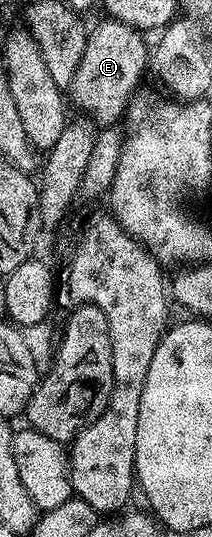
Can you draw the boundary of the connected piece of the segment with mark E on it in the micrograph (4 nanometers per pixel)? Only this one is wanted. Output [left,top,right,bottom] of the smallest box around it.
[68,17,148,129]

